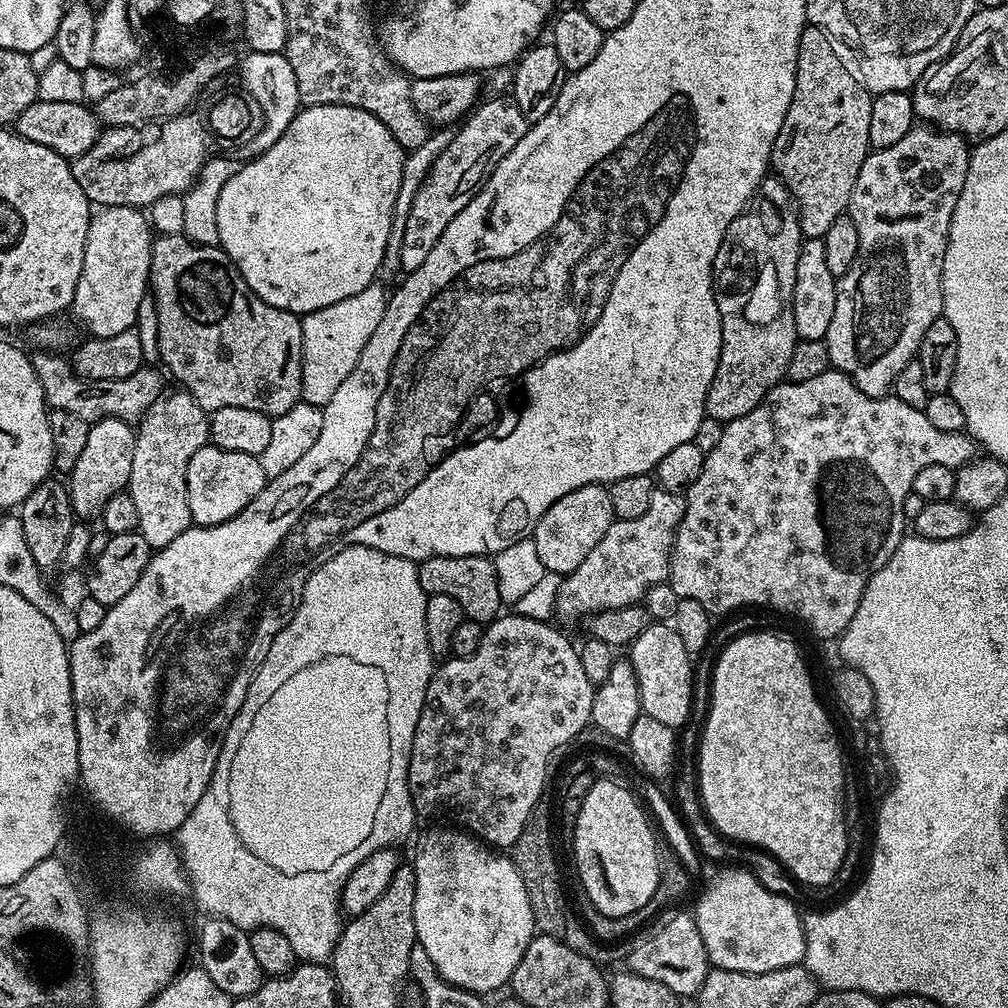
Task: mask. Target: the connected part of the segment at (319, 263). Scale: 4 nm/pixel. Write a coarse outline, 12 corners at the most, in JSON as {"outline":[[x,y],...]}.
{"outline":[[301,107],[222,186],[219,247],[297,314],[377,279],[405,148]]}

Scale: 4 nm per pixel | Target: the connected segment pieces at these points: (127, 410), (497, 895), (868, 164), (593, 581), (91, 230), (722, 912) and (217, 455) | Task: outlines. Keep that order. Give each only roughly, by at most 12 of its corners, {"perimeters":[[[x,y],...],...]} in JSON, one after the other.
{"perimeters":[[[52,350],[32,356],[44,403],[95,422],[139,421],[165,391],[155,367],[83,380]],[[416,844],[416,943],[455,988],[512,979],[538,929],[516,864]],[[914,126],[869,151],[828,362],[893,391],[944,315],[970,144]],[[653,491],[646,514],[613,519],[567,573],[568,616],[625,608],[665,583],[680,492]],[[101,207],[70,309],[89,337],[135,328],[154,229]],[[720,872],[694,910],[712,968],[804,959],[802,912],[748,872]],[[203,444],[186,466],[193,525],[234,518],[265,483],[258,456]]]}

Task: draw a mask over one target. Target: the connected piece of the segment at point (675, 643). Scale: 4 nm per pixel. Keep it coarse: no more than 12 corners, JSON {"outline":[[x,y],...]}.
{"outline":[[652,622],[627,649],[640,711],[673,730],[692,712],[692,660]]}

